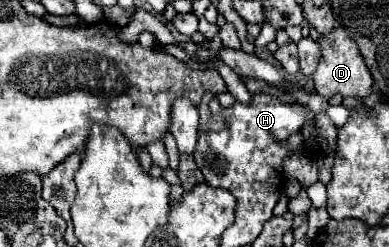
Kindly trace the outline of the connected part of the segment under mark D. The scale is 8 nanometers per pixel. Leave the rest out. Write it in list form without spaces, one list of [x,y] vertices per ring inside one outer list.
[[[335,28],[327,36],[317,40],[321,48],[321,60],[317,70],[313,72],[313,88],[317,94],[331,98],[335,94],[339,96],[355,96],[355,98],[367,98],[373,92],[373,78],[367,70],[363,56],[357,48],[357,44],[347,36],[343,28]]]

